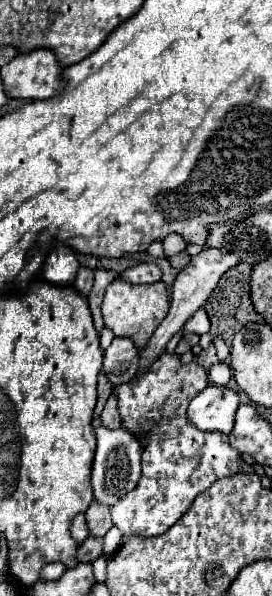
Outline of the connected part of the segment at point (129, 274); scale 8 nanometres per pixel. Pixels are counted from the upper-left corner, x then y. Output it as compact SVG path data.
M147 261L147 263L139 263L127 269L125 273L121 273L121 277L127 279L129 283L157 283L161 281L163 271L153 261Z

